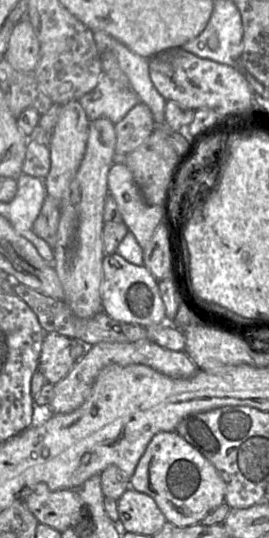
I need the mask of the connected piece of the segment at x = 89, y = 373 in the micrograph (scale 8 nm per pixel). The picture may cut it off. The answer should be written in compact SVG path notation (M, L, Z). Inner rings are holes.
M141 339L132 343L100 342L88 346L68 375L54 384L53 398L49 404L53 414L70 413L78 409L87 399L99 372L110 364L128 366L133 364L146 365L171 378L190 378L199 368L185 351L173 351L161 347L149 339Z

